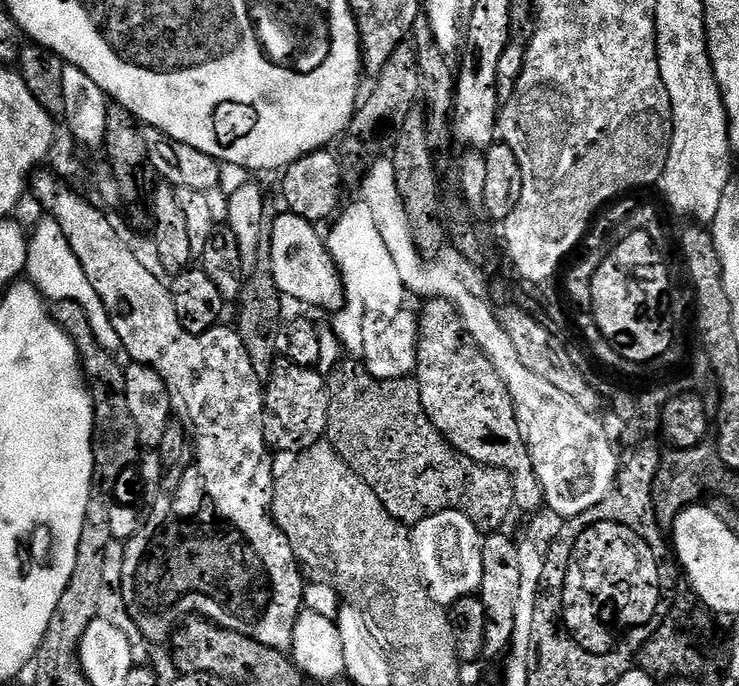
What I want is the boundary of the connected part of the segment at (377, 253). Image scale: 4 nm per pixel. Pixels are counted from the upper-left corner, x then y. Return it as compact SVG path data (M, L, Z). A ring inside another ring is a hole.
M356 202L348 209L346 208L335 217L331 225L333 226L332 233L327 233L326 236L328 253L332 255L333 264L340 271L340 279L344 282L344 288L380 288L380 292L384 292L388 300L406 300L405 286L398 278L398 269L394 266L394 258L390 258L390 250L386 250L386 242L382 242L382 234L378 234L378 226L374 222L370 206Z

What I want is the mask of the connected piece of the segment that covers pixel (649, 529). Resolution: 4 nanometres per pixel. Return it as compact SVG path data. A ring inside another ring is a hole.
M644 444L632 457L623 461L620 473L616 476L616 486L612 493L598 506L584 512L584 528L588 524L600 520L616 520L616 524L628 524L632 530L644 534L644 538L652 544L652 552L660 552L660 556L670 556L670 548L666 543L666 536L660 533L661 521L658 519L656 508L652 504L652 487L656 475L662 470L660 452L652 444Z

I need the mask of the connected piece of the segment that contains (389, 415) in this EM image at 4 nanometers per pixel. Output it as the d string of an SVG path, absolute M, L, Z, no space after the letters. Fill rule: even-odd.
M352 358L341 359L327 373L328 431L327 443L332 445L378 494L382 506L405 526L414 526L439 512L461 512L474 522L481 534L501 531L508 515L516 508L516 491L505 468L491 468L466 458L445 440L444 435L430 422L419 399L414 398L411 379L376 380L363 363Z

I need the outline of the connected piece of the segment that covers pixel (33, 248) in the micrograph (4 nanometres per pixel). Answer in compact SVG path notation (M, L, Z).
M44 218L44 221L37 226L36 233L31 233L28 241L26 276L32 287L40 291L45 301L69 300L70 302L78 302L78 306L82 306L82 310L86 310L86 318L90 318L94 338L98 338L101 346L113 354L121 351L118 334L108 320L108 311L102 306L98 294L90 286L74 250L70 250L66 238L62 234L62 226L58 226L56 220Z

